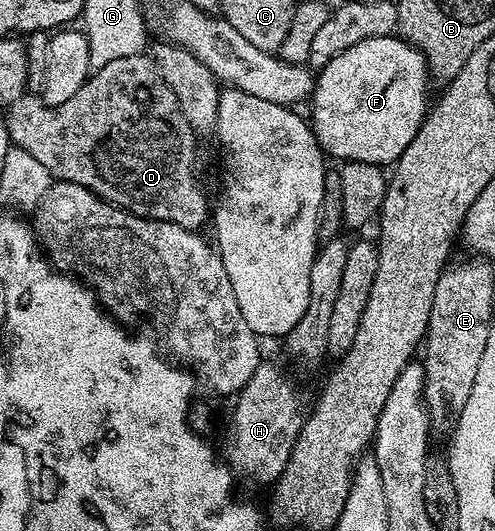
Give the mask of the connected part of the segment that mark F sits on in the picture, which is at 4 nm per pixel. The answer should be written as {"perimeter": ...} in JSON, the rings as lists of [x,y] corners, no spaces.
{"perimeter":[[[398,35],[364,39],[356,43],[356,47],[348,47],[348,51],[336,55],[336,59],[317,70],[309,115],[323,154],[330,159],[335,157],[338,163],[359,161],[383,167],[393,166],[400,155],[404,155],[408,143],[416,139],[416,131],[420,131],[428,112],[426,84],[431,84],[431,81],[425,55]]]}

